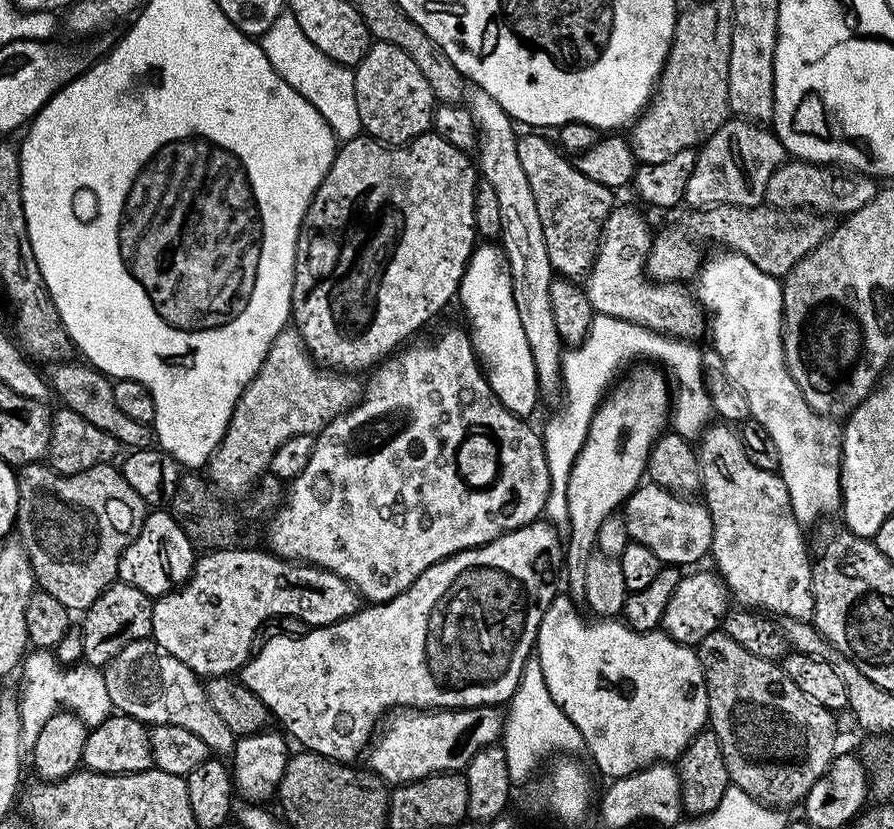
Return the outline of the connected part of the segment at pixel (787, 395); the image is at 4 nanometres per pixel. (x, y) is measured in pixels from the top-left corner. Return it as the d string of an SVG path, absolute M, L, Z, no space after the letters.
M720 250L713 260L705 259L701 263L698 275L695 277L694 295L699 305L704 310L713 312L710 316L710 336L712 332L712 344L716 347L719 363L724 365L726 374L739 386L742 394L747 395L748 414L753 420L757 420L762 426L766 426L766 434L770 434L770 438L774 438L774 446L778 446L778 458L780 459L780 470L778 475L784 480L786 490L790 494L790 506L794 510L794 518L798 518L801 526L809 526L815 520L820 520L823 516L828 516L831 512L839 513L842 508L842 501L840 498L840 459L842 459L842 428L833 417L824 416L821 412L814 411L805 398L803 397L802 390L798 388L794 382L794 378L790 374L788 364L784 361L784 289L781 281L777 277L770 274L763 273L758 270L758 266L754 266L754 262L750 262L750 258L746 258L737 252L729 252L727 250Z

